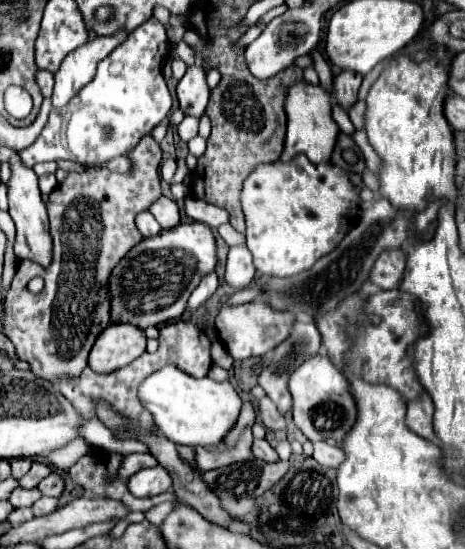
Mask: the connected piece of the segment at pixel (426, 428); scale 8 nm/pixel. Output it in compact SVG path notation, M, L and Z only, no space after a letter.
M421 393L417 399L413 399L407 405L407 425L413 433L435 441L435 435L433 435L433 401L427 393Z

